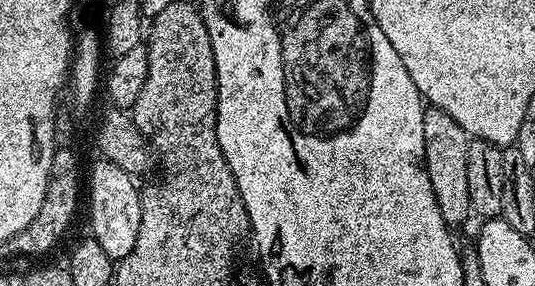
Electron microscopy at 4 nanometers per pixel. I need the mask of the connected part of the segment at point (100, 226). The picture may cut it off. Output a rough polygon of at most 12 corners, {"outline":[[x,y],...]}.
{"outline":[[98,160],[85,178],[90,237],[105,256],[133,252],[136,179]]}

